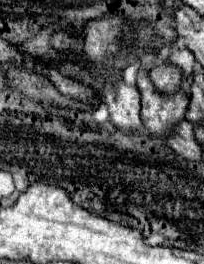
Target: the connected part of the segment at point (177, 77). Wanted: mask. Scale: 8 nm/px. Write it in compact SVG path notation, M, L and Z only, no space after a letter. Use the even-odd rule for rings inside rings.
M165 61L163 67L157 67L155 71L151 71L151 81L163 91L163 93L171 93L177 91L181 87L181 71L171 65L169 61Z

